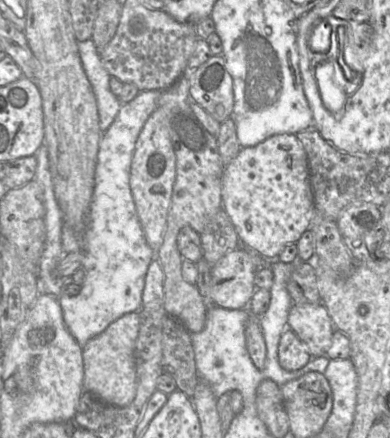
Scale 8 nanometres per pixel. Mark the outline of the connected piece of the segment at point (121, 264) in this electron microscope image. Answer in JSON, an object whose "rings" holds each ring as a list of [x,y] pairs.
{"rings":[[[144,90],[128,103],[122,104],[110,127],[103,132],[95,170],[95,186],[89,211],[89,224],[83,233],[78,233],[69,225],[62,229],[62,247],[65,254],[84,253],[83,266],[85,281],[79,295],[69,296],[64,291],[58,297],[64,322],[75,340],[83,347],[90,339],[102,333],[111,323],[126,313],[139,312],[146,274],[156,252],[146,241],[136,211],[130,188],[130,171],[139,134],[151,114],[158,108],[162,90]]]}

